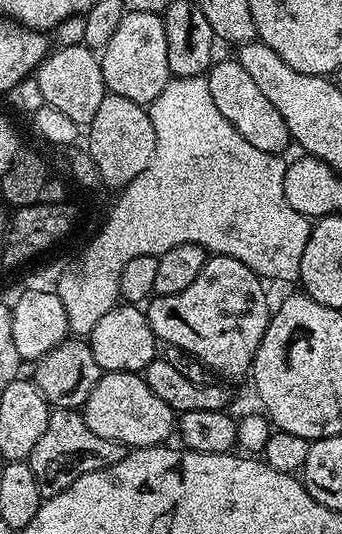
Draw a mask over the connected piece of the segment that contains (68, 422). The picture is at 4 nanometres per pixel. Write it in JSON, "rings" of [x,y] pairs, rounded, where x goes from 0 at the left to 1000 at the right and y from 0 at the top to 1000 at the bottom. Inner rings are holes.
{"rings":[[[161,760],[149,764],[143,790],[132,798],[132,813],[120,813],[108,835],[96,835],[85,867],[96,880],[96,895],[108,895],[108,918],[120,918],[129,936],[178,925],[237,888],[272,888],[272,880],[295,880],[354,865],[374,850],[368,831],[345,831],[319,820],[292,820],[272,813],[249,790],[240,770],[196,760]]]}

